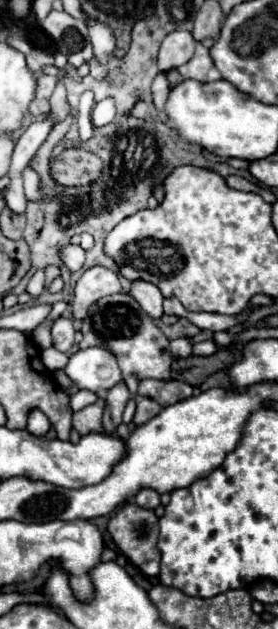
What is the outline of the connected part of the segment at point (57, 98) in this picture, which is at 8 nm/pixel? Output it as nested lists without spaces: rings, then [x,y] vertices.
[[[58,75],[58,85],[56,85],[56,91],[52,95],[52,113],[56,113],[56,123],[64,117],[66,109],[64,109],[64,103],[66,103],[66,89],[64,89],[64,77]]]

